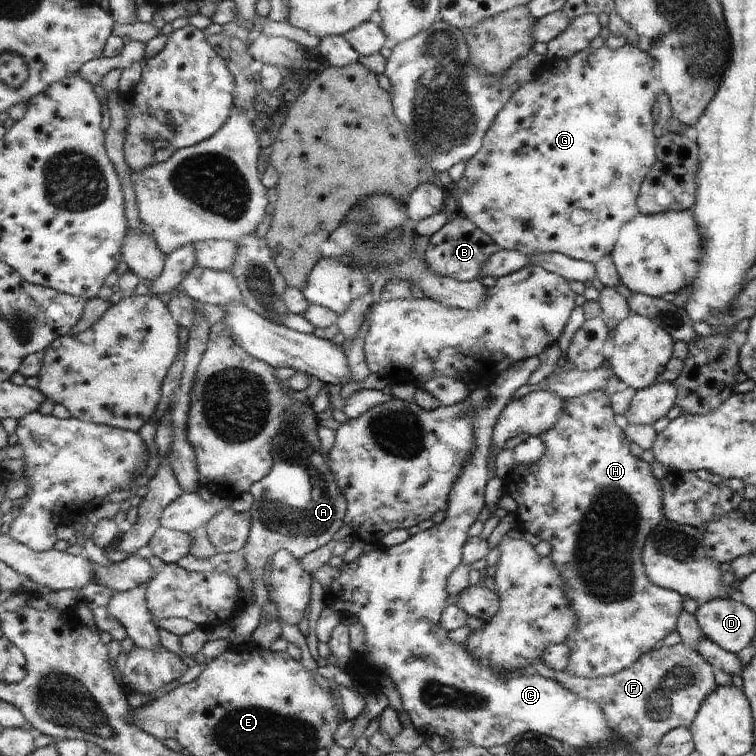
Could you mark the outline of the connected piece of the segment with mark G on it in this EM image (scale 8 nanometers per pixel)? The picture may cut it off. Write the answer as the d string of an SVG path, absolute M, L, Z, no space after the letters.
M623 45L621 48L609 50L587 47L568 59L550 59L535 80L522 86L511 100L495 117L490 132L486 134L483 148L465 164L465 171L456 188L459 190L457 205L465 217L472 220L483 232L486 232L501 247L508 251L519 251L526 255L556 252L563 253L577 260L599 262L603 258L603 250L611 250L617 244L622 226L638 213L635 198L639 192L639 184L645 178L647 170L655 162L655 138L651 134L653 118L649 112L657 94L661 92L661 82L657 76L658 62L636 46Z

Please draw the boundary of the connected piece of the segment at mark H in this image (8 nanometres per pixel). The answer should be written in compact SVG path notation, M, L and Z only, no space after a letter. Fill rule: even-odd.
M596 390L567 401L566 412L559 417L558 424L553 429L544 432L541 436L547 447L547 452L541 457L541 460L538 460L535 464L514 466L511 475L504 479L506 493L517 502L517 514L520 525L523 526L525 531L534 534L540 540L547 541L552 547L549 556L554 560L558 571L566 582L566 593L571 599L572 607L579 617L578 626L570 635L570 640L568 639L565 643L571 651L569 666L566 670L572 675L587 678L618 673L622 668L627 668L627 666L637 661L643 653L655 649L661 643L663 637L675 628L676 618L682 610L681 603L685 599L675 591L668 591L651 584L643 572L640 561L640 550L643 541L649 530L653 529L655 525L659 525L663 518L665 518L662 514L661 483L652 475L650 465L639 457L631 455L629 451L630 441L623 434L623 431L613 423L614 411L609 406L609 396L604 394L603 391Z

